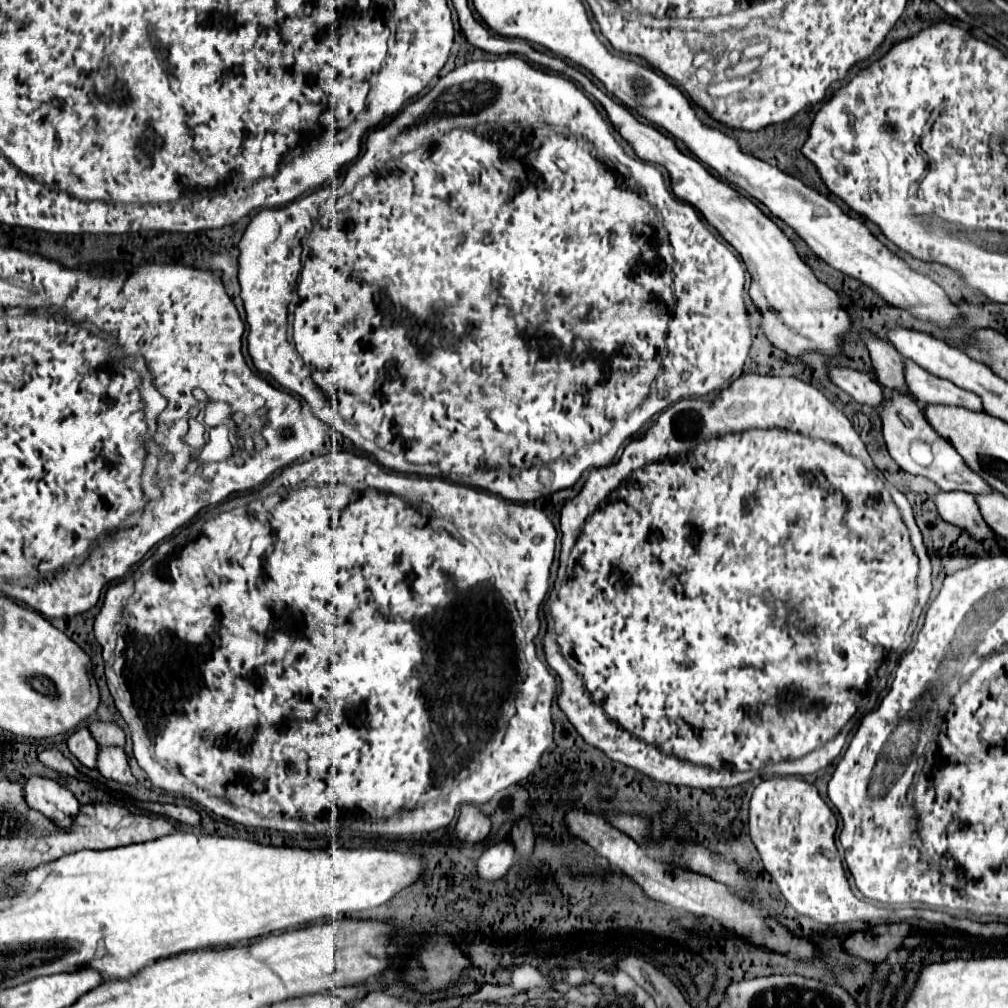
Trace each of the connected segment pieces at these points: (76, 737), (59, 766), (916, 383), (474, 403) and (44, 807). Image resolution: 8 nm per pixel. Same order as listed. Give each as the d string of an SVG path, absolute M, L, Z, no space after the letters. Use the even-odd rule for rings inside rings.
M80 727L78 731L74 731L70 737L68 737L68 749L72 751L72 755L76 755L76 759L94 769L96 767L96 753L98 753L98 745L94 741L94 737L90 735L90 731L86 727Z
M46 749L46 751L42 751L42 753L38 755L38 759L40 759L44 765L48 765L48 767L52 767L52 769L64 773L64 775L78 777L78 769L74 767L74 763L72 763L70 759L66 759L58 749Z
M904 359L904 365L906 365L906 383L920 403L924 401L930 405L954 405L972 411L984 411L982 401L976 393L960 389L954 383L928 373L914 361Z
M518 55L468 61L466 65L456 67L448 75L440 77L440 81L436 83L434 89L430 89L426 95L412 101L392 123L388 123L388 125L384 125L384 127L380 127L380 129L376 129L368 135L366 153L348 169L344 181L340 185L332 187L330 183L326 183L320 189L284 205L284 207L262 209L250 221L250 225L246 227L244 237L240 241L240 259L238 259L240 261L240 273L238 273L238 279L240 279L240 287L242 287L240 297L244 301L246 321L250 325L250 333L248 333L246 341L248 341L248 353L252 357L254 367L260 373L270 375L278 385L284 385L292 393L298 393L302 399L306 399L316 417L320 417L324 423L328 421L330 427L334 427L338 433L348 437L358 449L364 449L366 453L374 455L374 459L378 463L382 463L386 469L392 469L392 471L398 471L398 473L424 475L424 477L440 477L440 479L448 479L448 481L454 481L454 483L460 483L460 485L480 487L480 489L496 493L496 495L510 499L510 501L536 501L544 495L572 487L586 469L604 467L604 465L612 463L620 445L628 437L632 437L636 431L640 431L640 427L648 419L658 415L668 405L672 405L672 403L676 403L684 397L706 397L714 391L720 391L730 381L732 375L740 373L740 369L742 369L742 365L748 357L750 345L752 345L750 313L746 309L746 299L744 299L744 265L742 265L742 261L734 255L732 249L726 247L726 243L722 243L714 237L714 233L704 225L704 221L698 217L694 207L690 207L684 201L674 199L670 189L664 185L662 173L654 165L638 159L638 177L636 177L636 171L634 171L636 165L634 163L636 161L630 159L622 151L620 143L610 133L606 121L602 119L602 115L598 113L594 103L572 81L562 79L561 75L538 66L534 67ZM304 243L308 245L308 251L310 251L308 259L302 259ZM294 291L298 293L300 303L298 303L296 317L294 317L294 343L290 343L286 339L286 329L288 329L286 319L288 319L288 305L292 301ZM544 469L552 471L552 481L548 481L548 483L544 483L540 479L540 473Z
M28 777L24 783L26 803L44 813L60 827L70 827L74 817L78 815L78 799L62 785L46 777Z

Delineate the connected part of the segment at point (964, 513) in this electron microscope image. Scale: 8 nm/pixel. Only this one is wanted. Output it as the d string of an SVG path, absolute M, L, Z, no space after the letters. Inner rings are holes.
M942 491L934 497L934 503L936 503L938 513L944 521L958 525L976 541L998 541L1000 539L990 529L990 525L986 525L986 521L980 517L980 509L970 493L962 493L962 491L946 493L946 491Z

